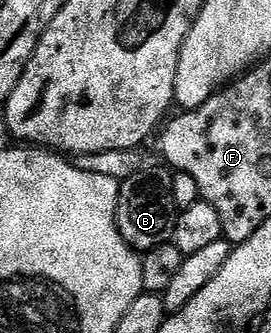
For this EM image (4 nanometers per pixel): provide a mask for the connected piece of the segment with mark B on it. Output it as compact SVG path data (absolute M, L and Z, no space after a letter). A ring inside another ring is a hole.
M169 169L133 174L118 188L118 231L133 250L145 252L171 241L174 236L176 207L172 200L174 174Z

